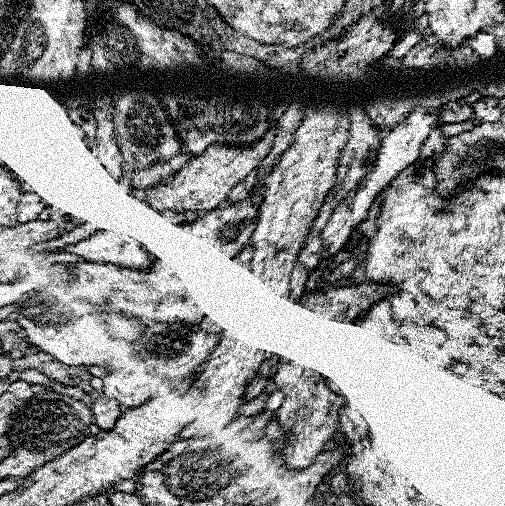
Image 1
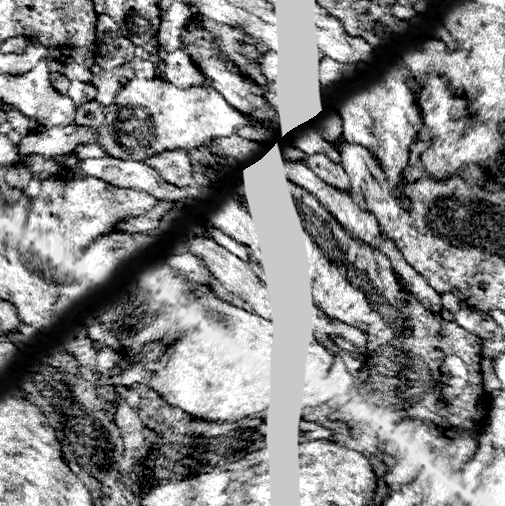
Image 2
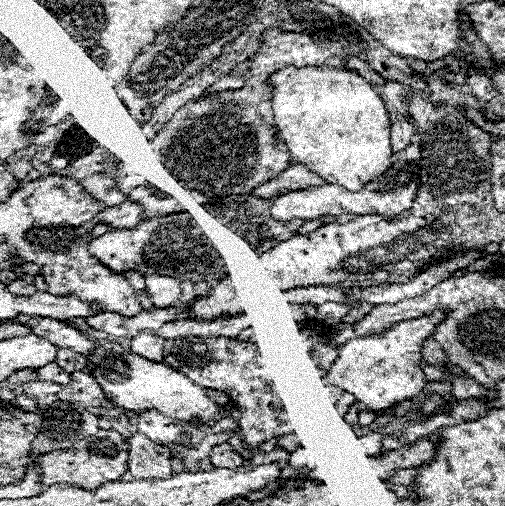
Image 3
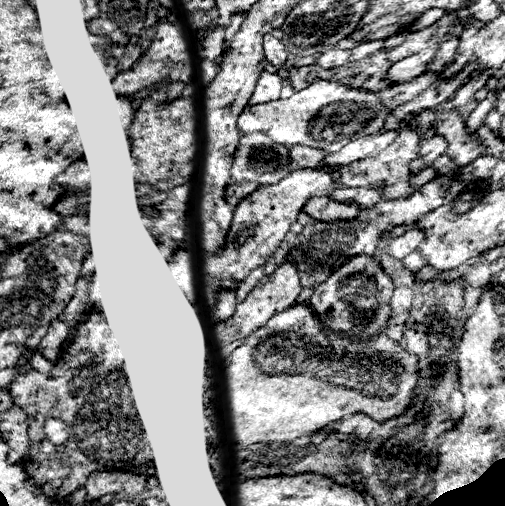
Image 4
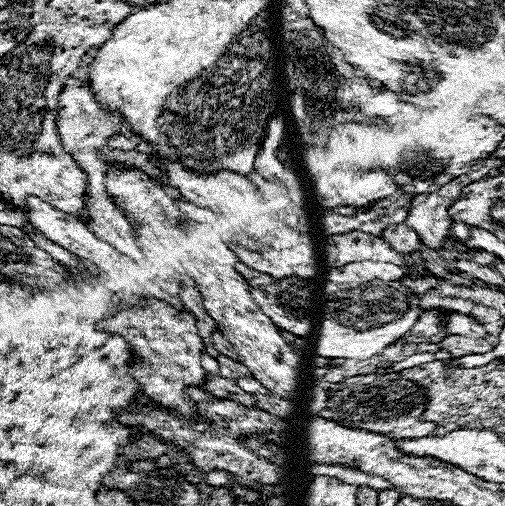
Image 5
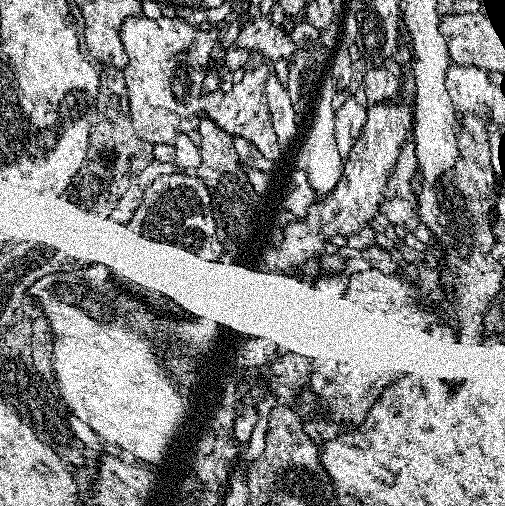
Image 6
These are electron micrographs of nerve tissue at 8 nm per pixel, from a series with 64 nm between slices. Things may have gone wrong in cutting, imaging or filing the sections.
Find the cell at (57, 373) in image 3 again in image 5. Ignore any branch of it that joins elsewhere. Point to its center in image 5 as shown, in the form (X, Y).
(461, 325)

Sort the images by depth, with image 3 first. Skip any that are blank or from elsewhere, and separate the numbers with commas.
3, 2, 6, 4, 5, 1

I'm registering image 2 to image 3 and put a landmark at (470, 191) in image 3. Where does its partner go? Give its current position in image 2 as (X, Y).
(419, 362)

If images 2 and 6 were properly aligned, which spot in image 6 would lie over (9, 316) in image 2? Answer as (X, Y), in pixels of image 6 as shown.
(121, 68)

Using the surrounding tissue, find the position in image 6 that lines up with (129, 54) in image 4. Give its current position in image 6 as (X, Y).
(498, 310)

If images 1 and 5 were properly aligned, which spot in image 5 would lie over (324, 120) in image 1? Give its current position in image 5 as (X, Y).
(129, 185)

